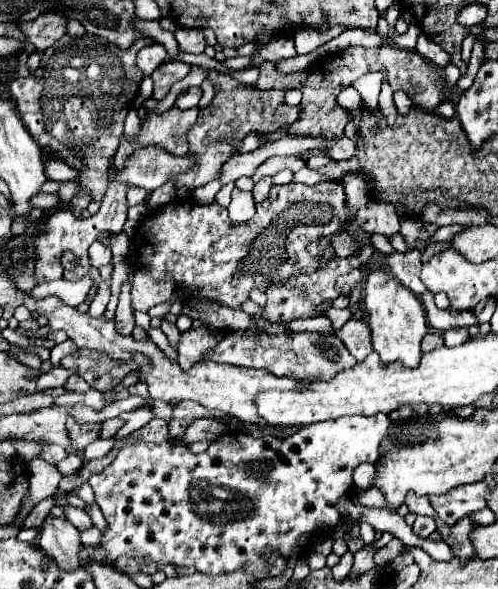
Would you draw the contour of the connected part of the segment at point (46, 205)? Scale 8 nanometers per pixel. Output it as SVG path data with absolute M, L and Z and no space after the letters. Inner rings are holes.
M40 193L40 195L36 195L34 199L30 199L30 205L32 205L34 209L52 209L52 207L56 207L58 203L60 203L58 193Z

